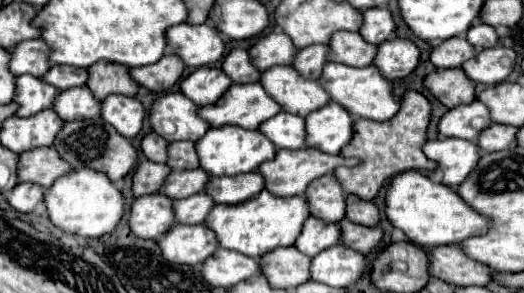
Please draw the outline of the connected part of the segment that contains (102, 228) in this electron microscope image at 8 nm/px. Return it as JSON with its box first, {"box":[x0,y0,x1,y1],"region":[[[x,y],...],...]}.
{"box":[44,169,126,237],"region":[[[76,169],[64,177],[60,177],[44,195],[44,203],[48,207],[50,221],[68,231],[76,233],[82,237],[102,237],[106,233],[112,233],[116,225],[122,221],[126,215],[124,207],[124,195],[120,189],[116,189],[106,175],[100,171],[90,171],[86,169]]]}

